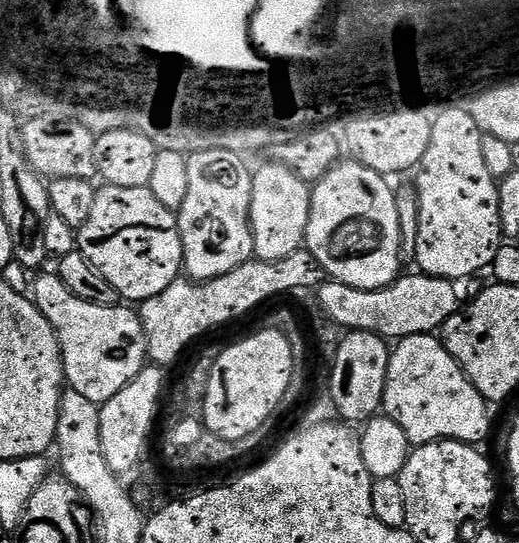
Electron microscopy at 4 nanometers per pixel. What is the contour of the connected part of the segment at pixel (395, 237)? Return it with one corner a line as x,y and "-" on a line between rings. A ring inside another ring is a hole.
345,162
312,184
304,250
313,254
330,280
368,291
389,287
403,271
397,192
375,169

